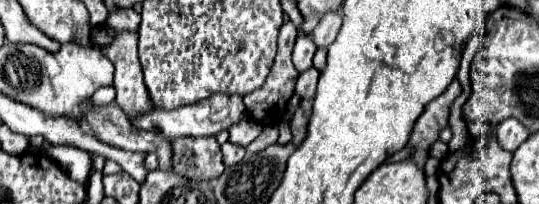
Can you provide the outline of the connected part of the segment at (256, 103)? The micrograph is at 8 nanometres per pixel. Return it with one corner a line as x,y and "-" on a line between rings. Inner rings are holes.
285,22
281,26
281,32
279,32
279,46
277,46
277,56
275,56
275,62
271,66
271,72
265,80
265,84
261,88
257,88
255,92
247,94
243,98
247,110
249,110
249,116
255,118
257,122
261,124
277,124
285,112
285,106
289,102
289,98
293,96
293,88
295,88
295,80
299,76
299,72
295,70
293,62
291,62
291,52
293,52
293,44
295,44
295,38
297,38
297,28
293,22

